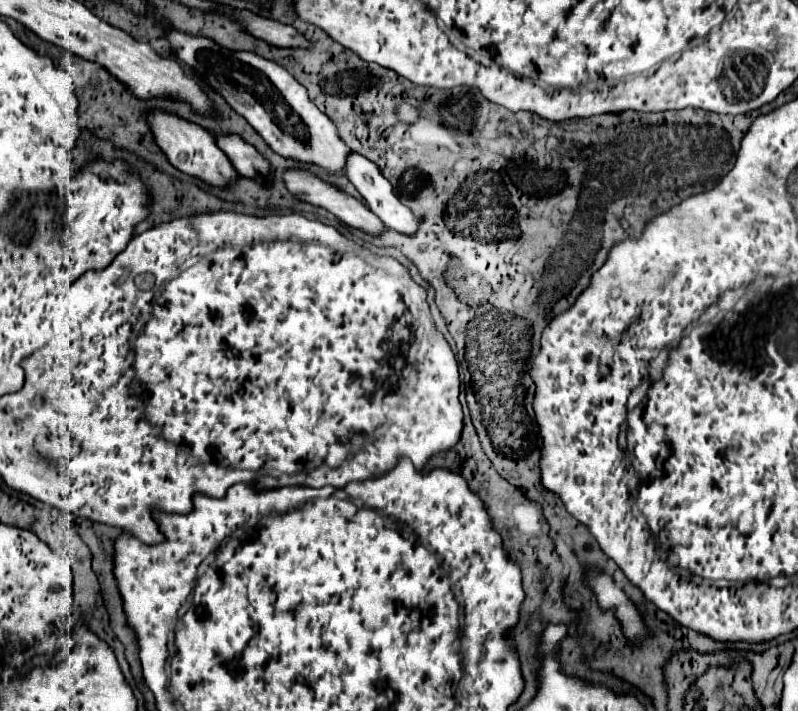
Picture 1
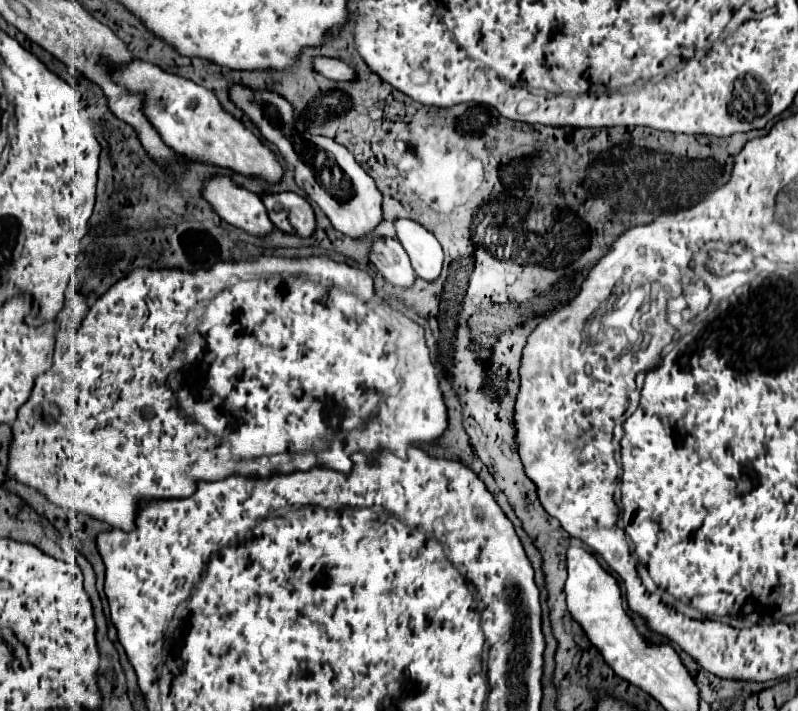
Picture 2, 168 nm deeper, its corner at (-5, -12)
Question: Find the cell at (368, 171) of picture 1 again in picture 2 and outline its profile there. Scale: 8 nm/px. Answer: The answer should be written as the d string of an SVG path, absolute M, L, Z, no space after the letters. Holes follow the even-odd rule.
M396 220L398 240L412 260L412 268L418 278L436 282L442 272L444 252L438 240L414 220Z

